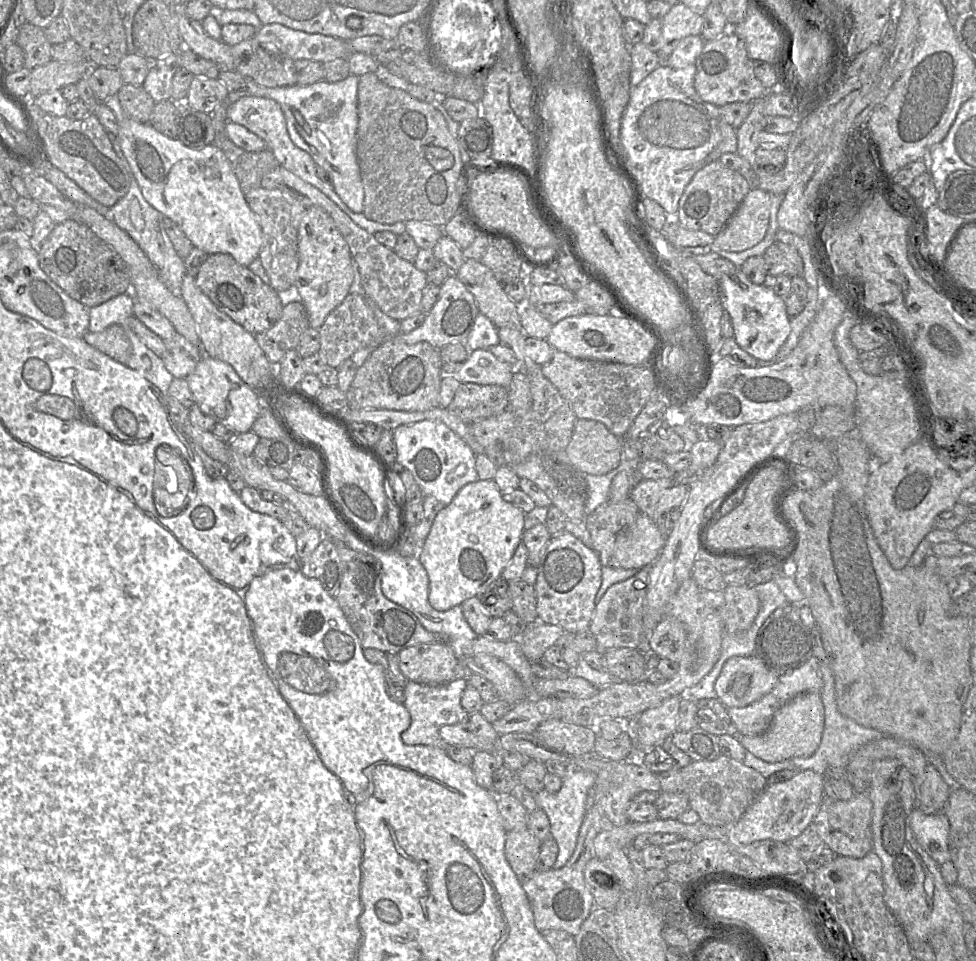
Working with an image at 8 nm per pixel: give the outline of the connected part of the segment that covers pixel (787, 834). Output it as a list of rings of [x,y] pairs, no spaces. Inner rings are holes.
[[[802,770],[790,780],[768,784],[735,823],[736,840],[741,844],[751,844],[761,840],[789,843],[812,824],[823,798],[824,776],[813,770]]]

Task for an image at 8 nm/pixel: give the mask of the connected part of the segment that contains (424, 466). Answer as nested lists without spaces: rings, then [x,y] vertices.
[[[421,420],[396,427],[393,431],[396,462],[407,469],[424,496],[433,496],[448,505],[466,484],[477,481],[475,454],[470,446],[442,422]]]

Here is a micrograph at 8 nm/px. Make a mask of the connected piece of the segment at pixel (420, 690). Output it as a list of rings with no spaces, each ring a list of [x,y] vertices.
[[[455,679],[441,685],[426,685],[408,681],[404,687],[405,700],[403,705],[410,713],[411,723],[401,734],[403,743],[445,748],[446,743],[440,737],[440,728],[444,725],[466,722],[470,716],[461,705],[461,697],[467,684],[466,679]]]

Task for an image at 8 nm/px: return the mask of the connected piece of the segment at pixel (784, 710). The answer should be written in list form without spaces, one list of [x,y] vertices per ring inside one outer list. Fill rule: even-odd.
[[[802,693],[779,708],[769,728],[757,736],[738,736],[743,747],[757,758],[776,763],[795,757],[807,758],[819,747],[825,724],[825,710],[820,693]]]

